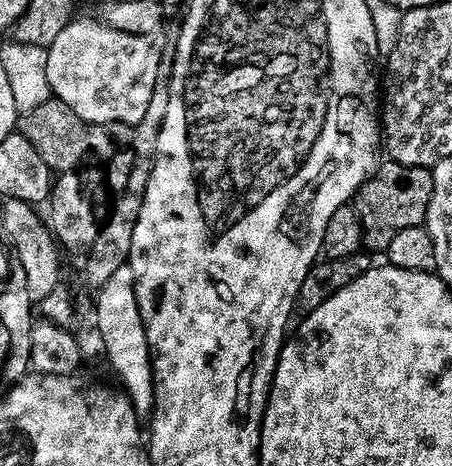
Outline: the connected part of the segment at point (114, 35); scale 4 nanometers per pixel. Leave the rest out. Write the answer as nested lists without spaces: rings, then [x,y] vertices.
[[[78,17],[76,20],[69,21],[67,28],[63,28],[63,32],[59,32],[59,36],[55,36],[53,43],[47,47],[46,74],[52,97],[59,99],[63,104],[67,104],[67,108],[71,108],[71,112],[75,112],[75,116],[79,116],[88,122],[122,122],[134,127],[139,120],[143,120],[143,112],[147,112],[147,104],[151,104],[151,92],[155,88],[157,81],[162,77],[159,72],[159,64],[161,63],[163,47],[156,42],[158,39],[154,35],[119,32],[115,28],[105,25],[96,17],[93,18],[80,19]]]

